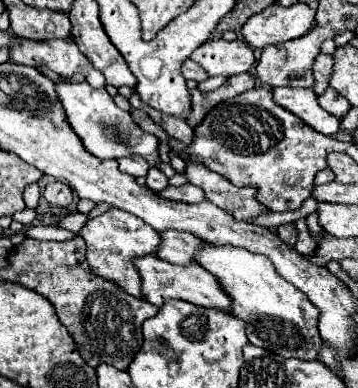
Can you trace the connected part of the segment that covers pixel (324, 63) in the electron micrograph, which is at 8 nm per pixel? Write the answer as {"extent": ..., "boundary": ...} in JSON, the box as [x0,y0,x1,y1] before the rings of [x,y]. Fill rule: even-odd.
{"extent":[313,54,333,96],"boundary":[[[319,54],[315,64],[313,64],[313,78],[315,78],[315,84],[313,84],[313,92],[319,96],[325,92],[325,88],[329,86],[329,78],[331,78],[331,72],[333,72],[333,56],[327,56],[327,54]]]}

